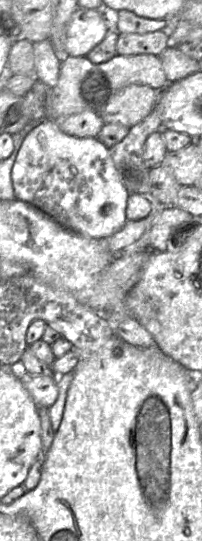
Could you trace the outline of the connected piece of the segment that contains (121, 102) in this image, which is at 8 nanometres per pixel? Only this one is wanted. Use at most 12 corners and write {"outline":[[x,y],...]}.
{"outline":[[130,84],[98,114],[105,124],[132,127],[153,112],[160,91]]}

